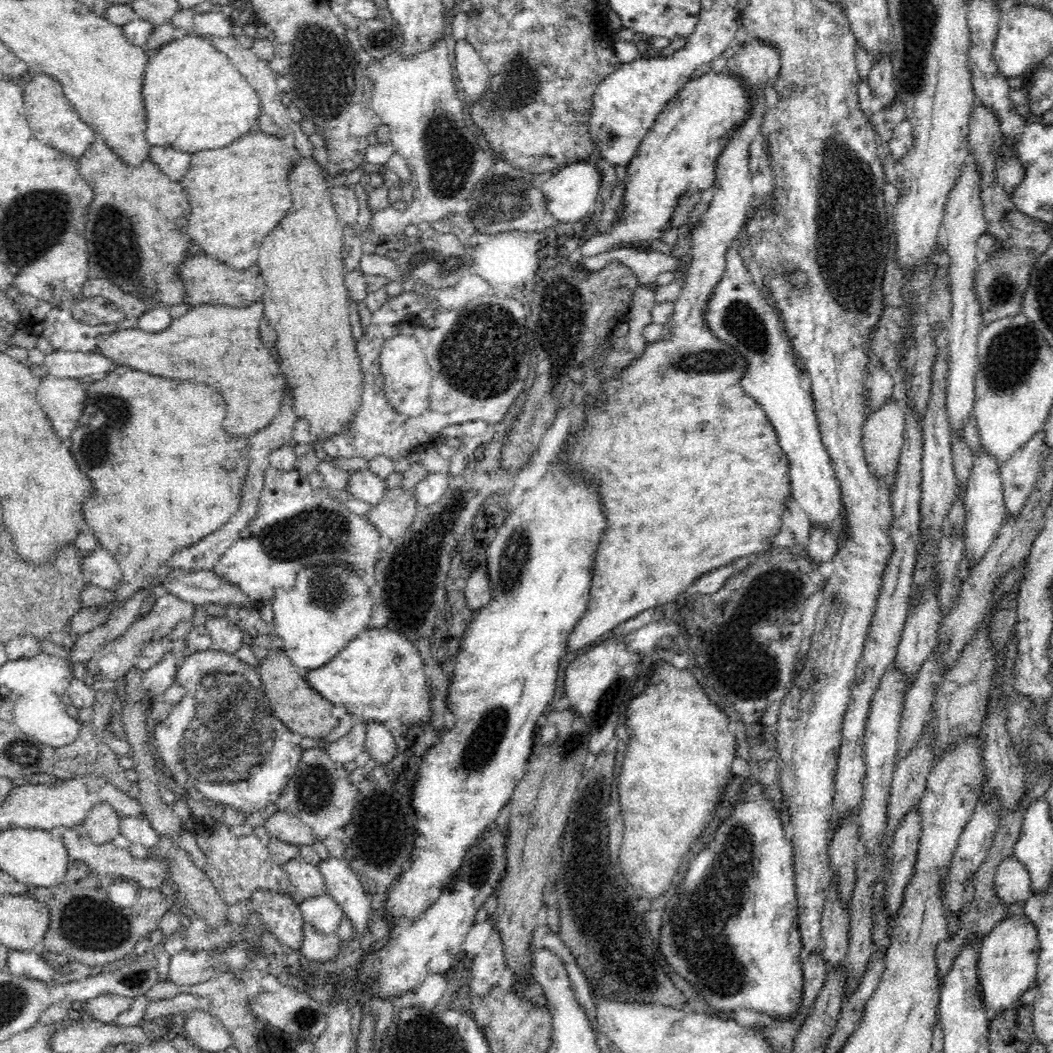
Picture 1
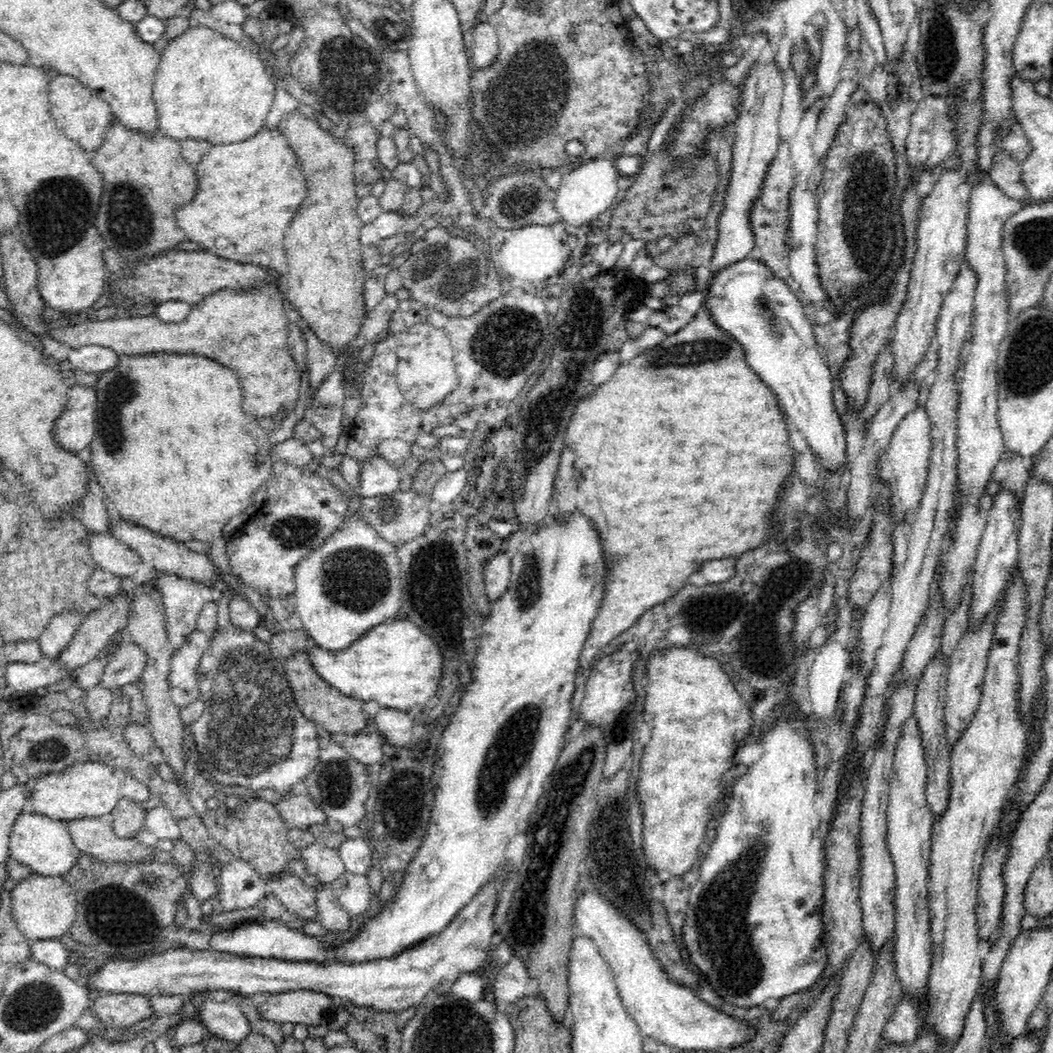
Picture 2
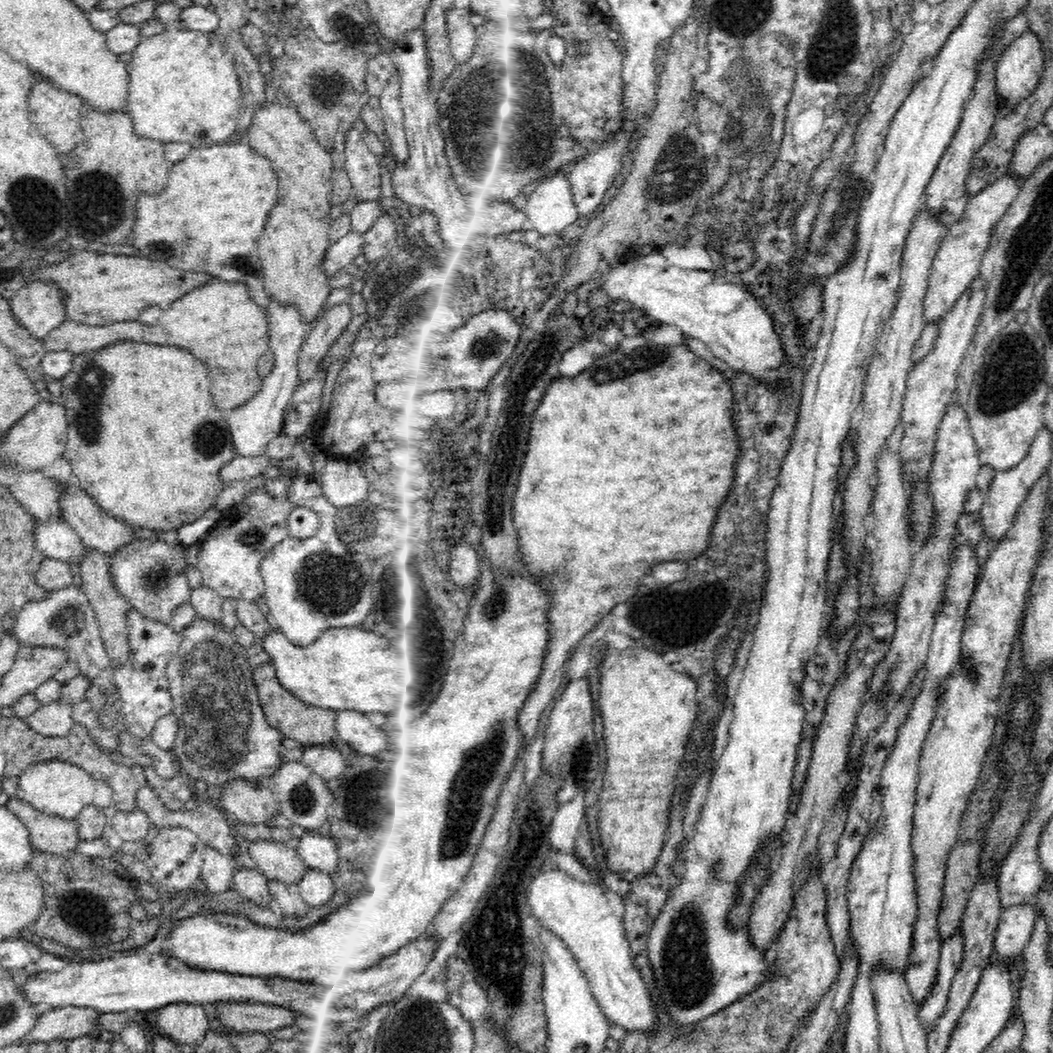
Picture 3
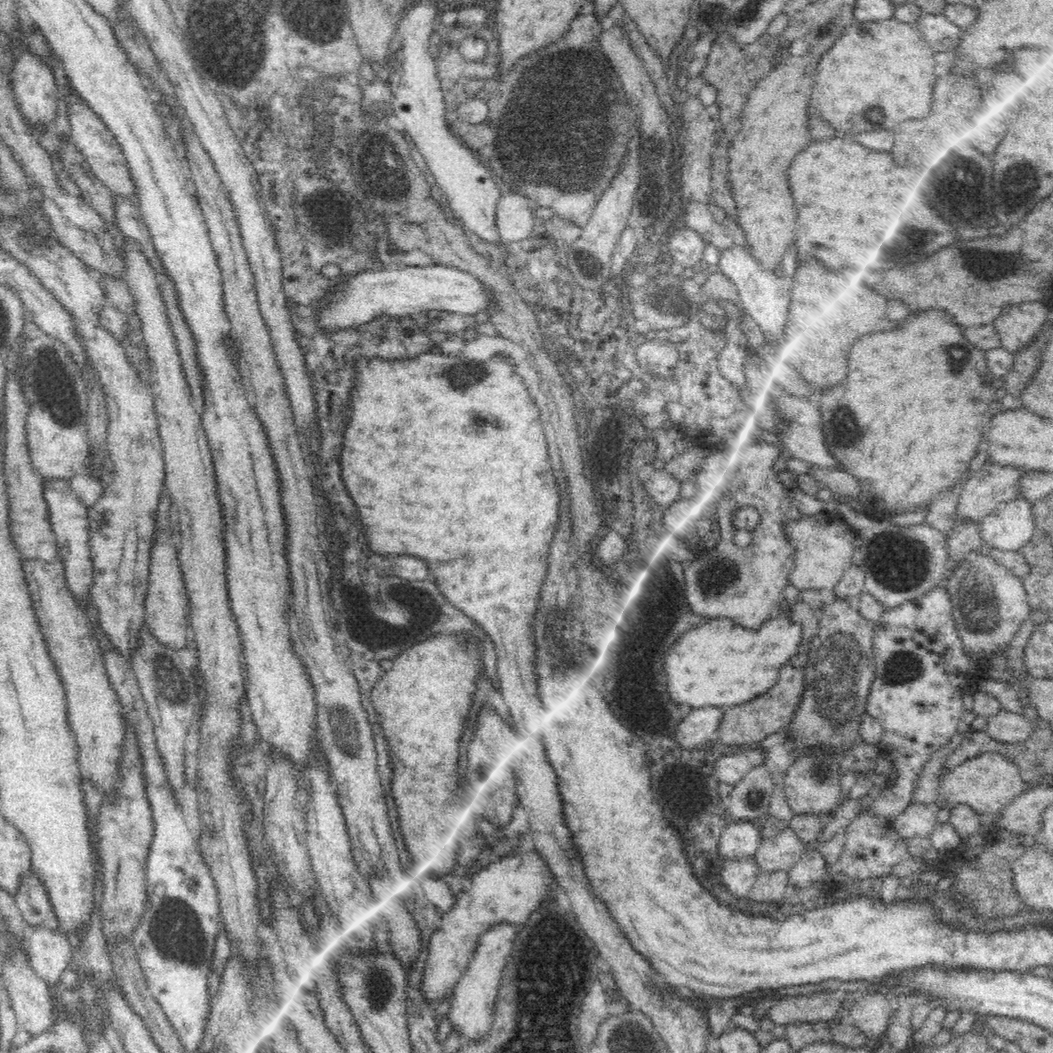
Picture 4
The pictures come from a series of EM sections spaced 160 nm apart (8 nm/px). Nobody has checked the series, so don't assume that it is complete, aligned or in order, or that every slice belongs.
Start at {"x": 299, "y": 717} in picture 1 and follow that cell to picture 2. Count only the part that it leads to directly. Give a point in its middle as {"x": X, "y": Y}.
{"x": 318, "y": 701}

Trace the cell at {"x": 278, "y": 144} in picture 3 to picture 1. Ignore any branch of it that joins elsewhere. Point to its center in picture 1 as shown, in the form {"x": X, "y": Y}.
{"x": 306, "y": 299}

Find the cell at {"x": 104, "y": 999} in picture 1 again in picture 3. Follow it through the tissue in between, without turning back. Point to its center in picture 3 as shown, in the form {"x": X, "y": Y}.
{"x": 67, "y": 1023}

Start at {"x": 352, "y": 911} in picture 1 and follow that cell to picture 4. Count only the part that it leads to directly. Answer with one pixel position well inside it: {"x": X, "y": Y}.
{"x": 739, "y": 839}

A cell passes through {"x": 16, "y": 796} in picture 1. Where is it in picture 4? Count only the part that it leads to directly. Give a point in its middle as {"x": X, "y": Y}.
{"x": 988, "y": 782}

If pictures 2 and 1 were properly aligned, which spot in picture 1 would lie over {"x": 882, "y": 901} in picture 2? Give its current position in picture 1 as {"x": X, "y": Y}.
{"x": 852, "y": 913}

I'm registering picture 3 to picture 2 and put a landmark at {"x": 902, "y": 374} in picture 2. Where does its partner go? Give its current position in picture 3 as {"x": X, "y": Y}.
{"x": 879, "y": 382}

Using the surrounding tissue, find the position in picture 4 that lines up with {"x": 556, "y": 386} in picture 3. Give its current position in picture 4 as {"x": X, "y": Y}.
{"x": 500, "y": 386}

